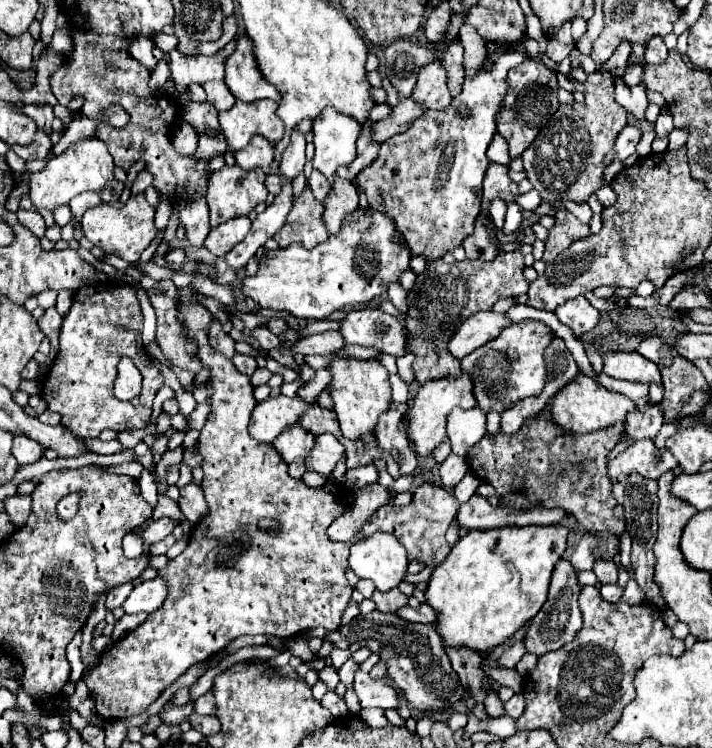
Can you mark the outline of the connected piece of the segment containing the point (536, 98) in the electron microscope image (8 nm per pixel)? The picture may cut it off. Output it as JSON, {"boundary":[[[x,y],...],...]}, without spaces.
{"boundary":[[[534,59],[508,73],[508,93],[502,105],[502,113],[498,115],[498,133],[506,137],[510,145],[510,159],[520,157],[522,151],[536,139],[542,125],[546,125],[546,121],[554,115],[554,109],[560,105],[556,91],[556,71]]]}

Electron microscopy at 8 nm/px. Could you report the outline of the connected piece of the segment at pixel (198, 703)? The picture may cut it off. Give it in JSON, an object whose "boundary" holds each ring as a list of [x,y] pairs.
{"boundary":[[[207,692],[206,694],[200,696],[194,702],[194,708],[197,713],[202,715],[215,715],[215,699],[212,692]]]}

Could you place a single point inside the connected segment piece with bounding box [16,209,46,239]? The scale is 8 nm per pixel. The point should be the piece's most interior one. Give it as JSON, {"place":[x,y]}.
{"place":[32,219]}

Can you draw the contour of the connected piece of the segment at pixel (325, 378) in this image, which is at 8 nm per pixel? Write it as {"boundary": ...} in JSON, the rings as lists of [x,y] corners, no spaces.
{"boundary":[[[318,369],[318,371],[314,373],[314,377],[298,389],[296,395],[298,395],[300,399],[306,397],[306,401],[312,403],[312,401],[320,395],[320,391],[328,385],[328,381],[330,381],[330,371],[328,371],[328,369]]]}

